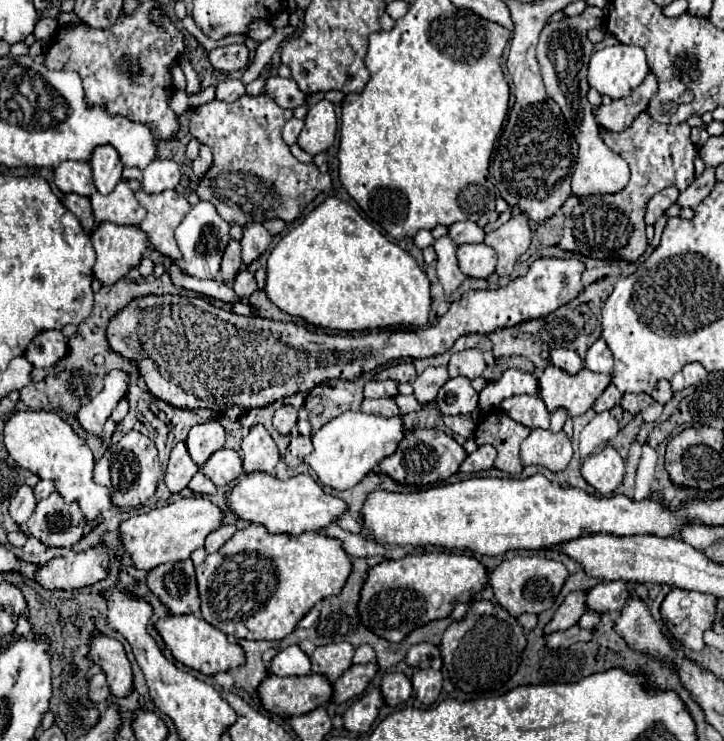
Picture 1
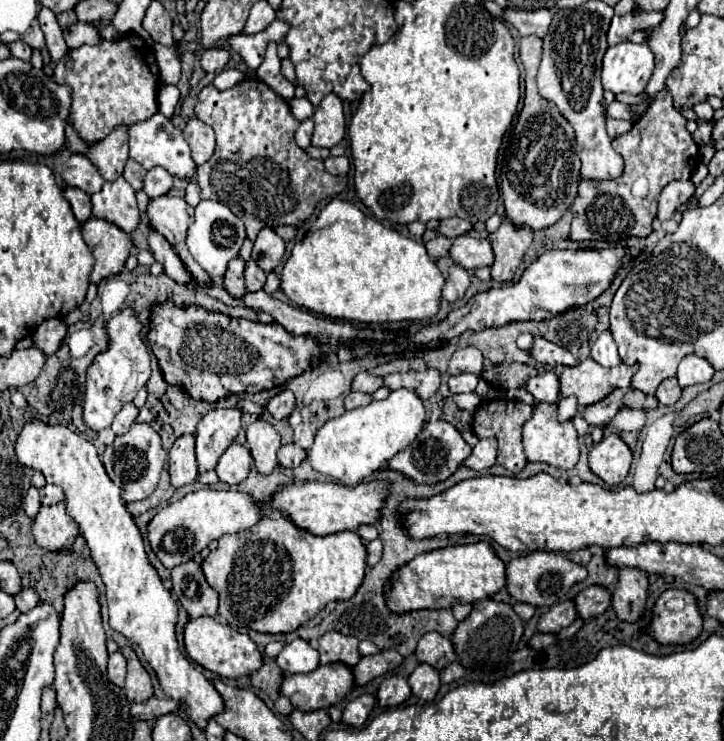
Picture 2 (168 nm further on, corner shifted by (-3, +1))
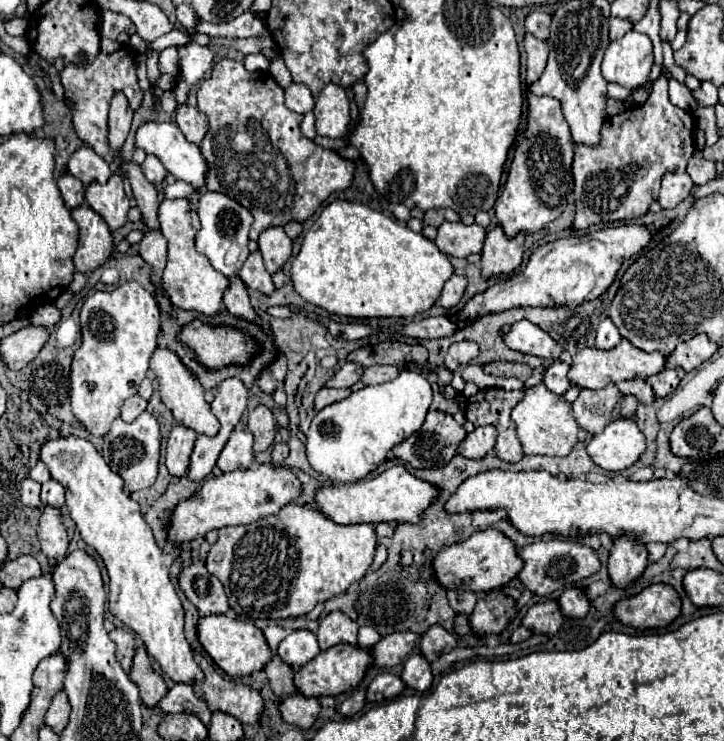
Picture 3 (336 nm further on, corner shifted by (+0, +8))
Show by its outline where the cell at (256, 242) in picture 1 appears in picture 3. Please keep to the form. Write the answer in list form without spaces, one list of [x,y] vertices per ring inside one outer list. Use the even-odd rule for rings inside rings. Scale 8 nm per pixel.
[[[271,226],[265,232],[261,232],[257,244],[269,274],[277,272],[291,256],[291,238],[283,232],[281,226]]]

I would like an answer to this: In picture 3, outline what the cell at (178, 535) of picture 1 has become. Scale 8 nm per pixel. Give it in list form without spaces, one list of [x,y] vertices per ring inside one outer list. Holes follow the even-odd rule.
[[[253,464],[247,470],[235,470],[221,476],[209,476],[197,488],[197,492],[185,500],[181,500],[173,516],[169,518],[167,528],[167,542],[173,546],[181,546],[185,542],[193,542],[203,538],[209,530],[219,530],[223,526],[239,526],[251,524],[263,516],[277,514],[285,504],[293,502],[299,496],[299,480],[295,472],[267,466],[267,464]]]

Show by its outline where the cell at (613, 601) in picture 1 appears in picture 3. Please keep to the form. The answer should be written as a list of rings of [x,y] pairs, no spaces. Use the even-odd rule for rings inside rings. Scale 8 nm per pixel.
[[[569,588],[559,598],[561,612],[569,618],[585,618],[589,612],[589,598],[587,592],[581,588]]]

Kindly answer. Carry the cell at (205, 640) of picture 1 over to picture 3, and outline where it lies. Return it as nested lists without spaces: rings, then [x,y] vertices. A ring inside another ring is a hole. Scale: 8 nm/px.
[[[223,614],[201,616],[197,624],[197,638],[203,650],[211,656],[211,660],[229,676],[249,676],[251,672],[261,670],[271,658],[271,650],[265,642],[265,636],[255,624],[233,620]]]

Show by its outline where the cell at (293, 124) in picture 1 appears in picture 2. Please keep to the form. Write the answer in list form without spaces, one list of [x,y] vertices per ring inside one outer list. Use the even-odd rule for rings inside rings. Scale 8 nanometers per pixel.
[[[306,119],[306,121],[300,123],[300,127],[296,131],[296,143],[298,143],[298,147],[302,147],[302,149],[308,149],[310,147],[312,129],[314,129],[314,123],[310,119]]]

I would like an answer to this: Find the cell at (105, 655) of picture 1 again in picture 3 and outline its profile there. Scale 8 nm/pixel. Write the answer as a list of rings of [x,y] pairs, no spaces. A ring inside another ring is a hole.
[[[139,646],[135,650],[135,658],[133,658],[133,666],[129,672],[129,678],[139,686],[139,696],[141,702],[149,708],[157,706],[157,702],[165,696],[167,686],[163,682],[163,678],[153,670],[149,656],[145,652],[145,646]]]

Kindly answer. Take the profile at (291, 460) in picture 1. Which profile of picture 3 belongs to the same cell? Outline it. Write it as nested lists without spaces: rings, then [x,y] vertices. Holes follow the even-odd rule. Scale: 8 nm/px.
[[[277,442],[277,444],[273,446],[273,452],[271,452],[271,460],[273,460],[273,464],[283,462],[287,456],[289,456],[289,446],[287,446],[285,442]]]

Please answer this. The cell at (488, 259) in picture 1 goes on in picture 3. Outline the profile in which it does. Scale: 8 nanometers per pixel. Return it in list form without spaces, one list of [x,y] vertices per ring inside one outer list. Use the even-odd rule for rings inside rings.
[[[443,222],[439,226],[439,234],[435,238],[435,246],[455,258],[467,258],[469,254],[479,254],[485,242],[485,230],[479,224],[453,224],[453,222]]]

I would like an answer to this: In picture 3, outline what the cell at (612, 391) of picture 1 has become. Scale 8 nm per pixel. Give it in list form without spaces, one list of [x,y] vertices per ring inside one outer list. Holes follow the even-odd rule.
[[[615,384],[601,390],[581,390],[579,398],[573,402],[573,412],[579,426],[591,434],[599,434],[611,422],[611,412],[619,396],[621,392]]]

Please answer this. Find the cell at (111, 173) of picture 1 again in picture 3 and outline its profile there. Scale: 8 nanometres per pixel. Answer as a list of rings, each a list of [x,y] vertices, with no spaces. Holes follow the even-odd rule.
[[[121,92],[115,94],[109,112],[109,146],[113,152],[119,152],[123,148],[123,142],[131,130],[131,118],[133,110],[129,108],[127,98]]]

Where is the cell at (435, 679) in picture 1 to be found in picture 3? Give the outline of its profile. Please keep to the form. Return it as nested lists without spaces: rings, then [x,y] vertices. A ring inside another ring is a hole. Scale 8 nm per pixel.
[[[421,654],[409,656],[407,662],[405,662],[405,666],[403,666],[401,680],[409,688],[413,688],[413,690],[419,690],[419,692],[429,690],[431,688],[431,682],[433,682],[433,674],[431,674],[429,662]]]

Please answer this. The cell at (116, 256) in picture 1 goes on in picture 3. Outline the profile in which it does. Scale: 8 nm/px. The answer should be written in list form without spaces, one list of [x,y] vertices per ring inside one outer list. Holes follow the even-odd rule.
[[[87,204],[71,210],[71,216],[79,226],[79,248],[73,256],[75,270],[89,274],[109,260],[113,252],[113,236],[105,220]]]

